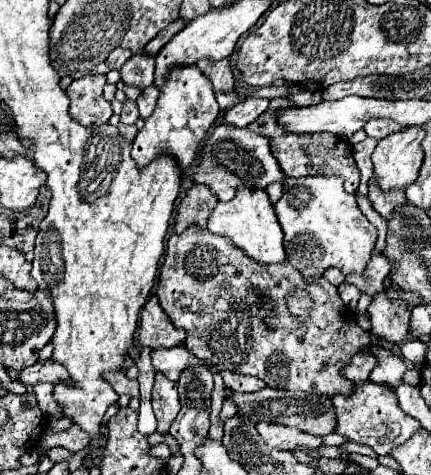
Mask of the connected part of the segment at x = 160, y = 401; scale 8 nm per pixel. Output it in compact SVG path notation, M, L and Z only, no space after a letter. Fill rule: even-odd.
M155 373L155 387L153 387L153 411L157 417L157 433L169 433L169 427L173 425L177 413L179 413L179 395L177 395L177 383L169 381L161 373Z

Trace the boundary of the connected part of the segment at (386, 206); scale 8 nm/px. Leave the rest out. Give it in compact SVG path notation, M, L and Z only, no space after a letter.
M375 175L369 179L369 201L383 219L389 219L395 213L395 209L401 209L403 203L407 203L403 191L381 191L375 181Z

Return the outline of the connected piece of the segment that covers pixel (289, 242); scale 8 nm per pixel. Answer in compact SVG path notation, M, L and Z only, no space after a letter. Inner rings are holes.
M303 177L303 179L287 179L283 187L283 195L275 205L275 213L279 217L279 223L285 233L285 251L287 261L301 271L305 281L315 283L329 267L341 269L343 275L363 275L367 269L367 263L373 257L375 241L377 241L377 229L369 223L369 219L361 213L357 205L357 197L347 193L343 187L341 177Z

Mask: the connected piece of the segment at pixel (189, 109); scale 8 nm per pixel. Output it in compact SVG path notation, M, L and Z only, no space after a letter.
M175 67L167 83L161 87L161 97L157 103L157 109L149 119L145 119L143 129L137 133L133 141L131 157L135 159L139 169L145 169L155 157L169 155L177 161L177 167L181 171L189 169L195 163L199 145L211 125L215 123L219 115L219 105L215 101L215 93L211 87L211 81L195 67Z

